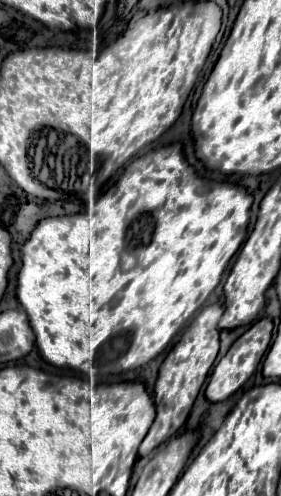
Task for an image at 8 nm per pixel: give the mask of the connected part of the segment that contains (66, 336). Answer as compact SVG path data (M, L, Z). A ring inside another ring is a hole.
M168 145L162 149L154 149L154 151L146 153L144 157L134 159L124 169L118 183L100 197L100 215L98 213L90 215L90 211L88 211L88 213L78 213L78 215L42 219L36 225L36 229L32 231L30 239L22 245L22 269L18 273L18 289L16 289L16 297L28 315L30 327L36 333L36 347L40 349L42 357L46 355L46 361L54 367L62 367L62 369L68 367L68 369L74 369L80 373L88 373L94 369L98 375L124 373L124 371L132 371L132 369L138 369L142 365L150 363L170 345L170 341L178 335L178 331L186 325L186 321L202 307L202 303L220 283L230 259L240 249L240 245L246 241L248 219L250 219L248 211L250 211L251 205L252 195L244 187L198 177L196 171L186 163L186 159L182 155L182 147Z

